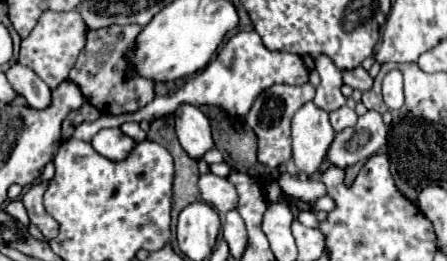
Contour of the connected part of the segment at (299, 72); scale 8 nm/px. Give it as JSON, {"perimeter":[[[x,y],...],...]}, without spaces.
{"perimeter":[[[251,30],[251,32],[239,32],[235,34],[225,46],[223,50],[201,70],[197,72],[193,78],[189,78],[175,94],[165,96],[165,98],[155,98],[151,104],[143,106],[137,112],[129,112],[129,114],[101,114],[101,118],[97,118],[95,122],[83,122],[75,128],[75,138],[83,140],[83,142],[91,142],[91,138],[101,130],[101,128],[119,128],[125,122],[153,122],[157,118],[163,118],[165,114],[171,114],[177,106],[181,106],[183,102],[193,104],[193,106],[201,106],[201,104],[211,104],[211,106],[221,106],[225,108],[229,114],[235,116],[245,116],[253,104],[253,100],[271,84],[303,84],[309,80],[309,72],[301,60],[301,56],[291,54],[291,52],[275,52],[263,46],[261,36]]]}

